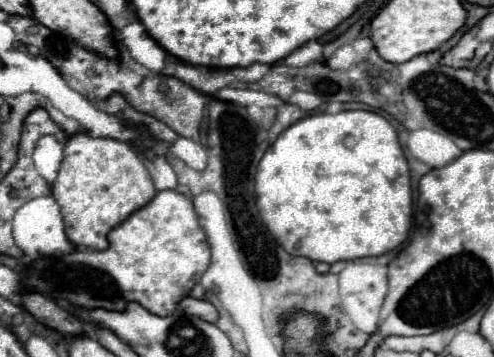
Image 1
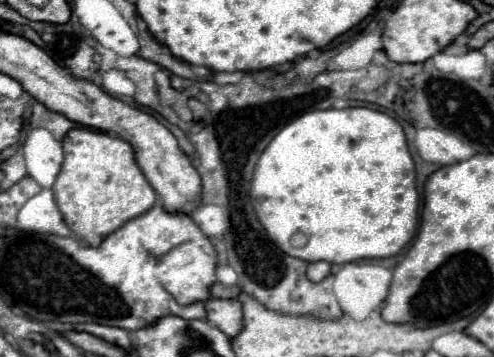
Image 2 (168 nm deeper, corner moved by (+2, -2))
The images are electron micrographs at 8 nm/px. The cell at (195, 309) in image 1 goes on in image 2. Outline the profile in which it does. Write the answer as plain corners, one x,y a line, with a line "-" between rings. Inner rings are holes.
207,300
207,320
211,320
229,338
241,332
241,304
237,300

